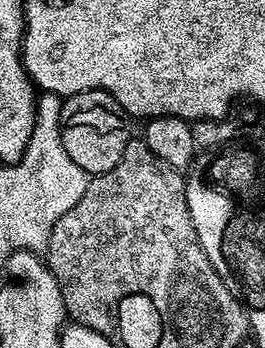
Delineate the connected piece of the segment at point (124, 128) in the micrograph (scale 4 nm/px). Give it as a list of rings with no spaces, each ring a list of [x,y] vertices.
[[[93,89],[77,93],[65,98],[60,115],[60,135],[64,143],[64,151],[72,158],[72,163],[84,167],[84,171],[97,175],[104,171],[112,171],[116,163],[120,163],[120,155],[124,155],[124,147],[132,139],[130,133],[131,118],[103,89]]]

